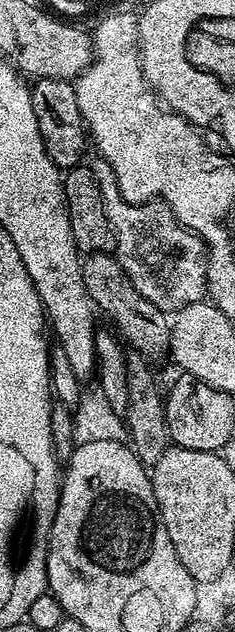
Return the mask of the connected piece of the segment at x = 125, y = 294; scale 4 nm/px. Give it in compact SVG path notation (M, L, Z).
M93 252L82 257L83 262L83 281L87 287L87 293L92 302L95 303L96 309L100 313L108 312L114 331L134 351L139 352L144 358L159 356L168 351L168 344L171 338L171 324L169 316L164 309L153 306L133 282L125 274L125 270L115 259L114 255L106 252Z

